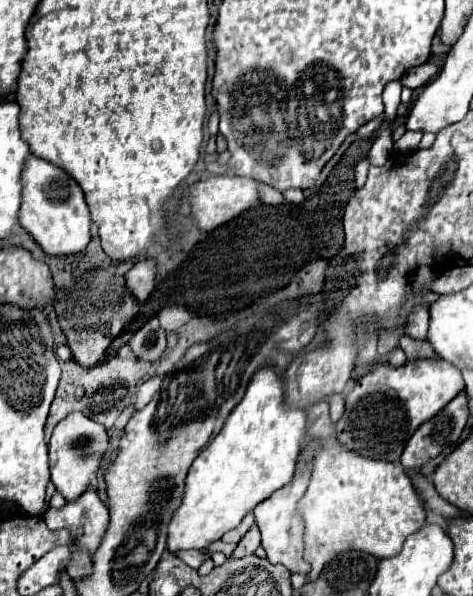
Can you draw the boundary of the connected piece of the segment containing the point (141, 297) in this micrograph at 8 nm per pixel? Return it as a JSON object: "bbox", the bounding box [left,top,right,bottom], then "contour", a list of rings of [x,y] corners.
{"bbox":[125,261,155,303],"contour":[[[139,261],[125,273],[125,289],[137,299],[137,303],[145,303],[153,287],[155,287],[153,261]]]}

